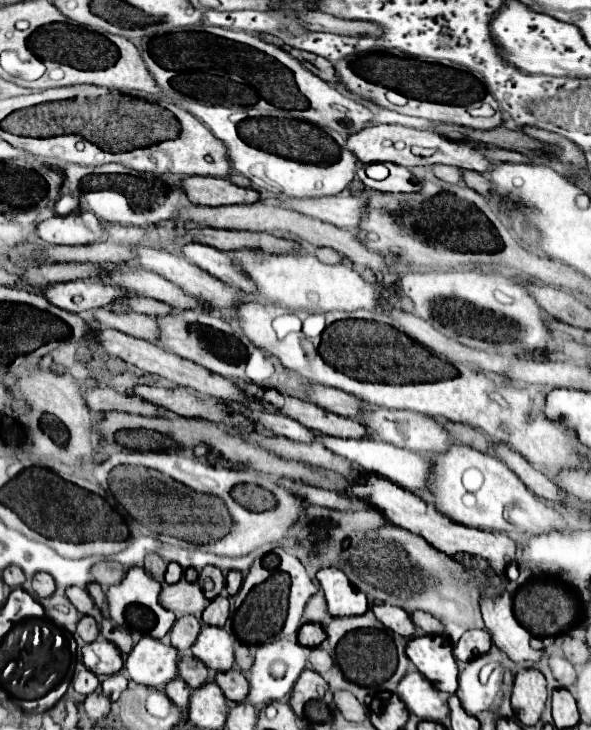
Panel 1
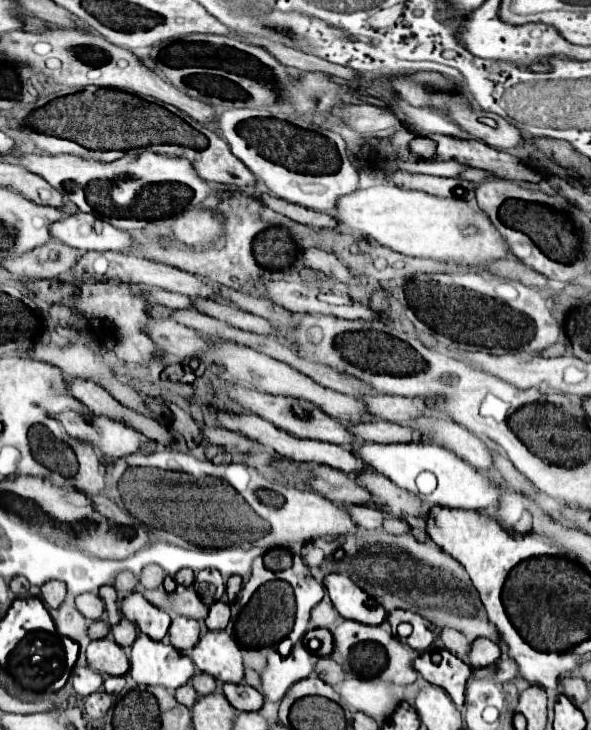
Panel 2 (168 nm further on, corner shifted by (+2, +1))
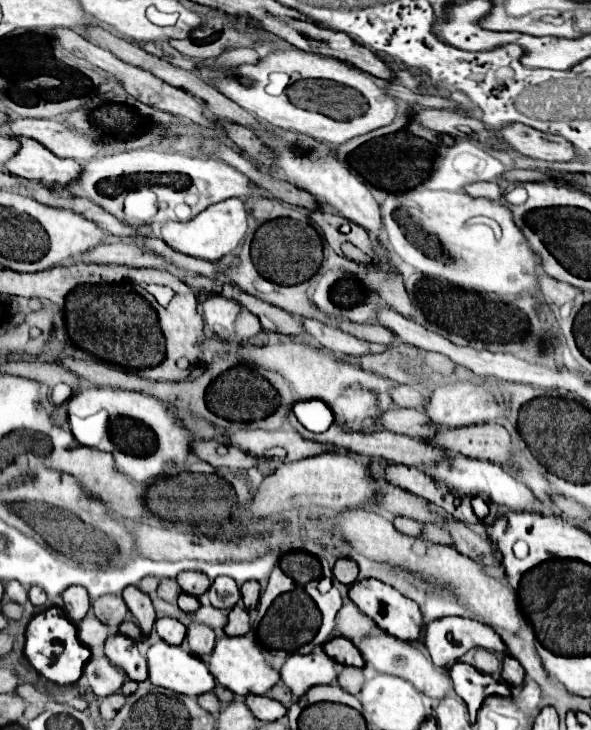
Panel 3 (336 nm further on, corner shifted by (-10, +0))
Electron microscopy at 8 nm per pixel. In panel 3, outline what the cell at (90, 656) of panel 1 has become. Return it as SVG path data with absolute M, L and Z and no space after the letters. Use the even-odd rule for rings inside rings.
M116 633L112 637L108 637L106 641L106 657L118 665L120 669L126 671L126 675L132 681L146 681L148 679L148 667L146 667L146 659L138 653L136 641L128 639L122 633Z

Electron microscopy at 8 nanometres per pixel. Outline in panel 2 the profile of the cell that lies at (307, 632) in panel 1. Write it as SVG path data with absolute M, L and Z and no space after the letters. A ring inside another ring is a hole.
M312 630L310 638L318 638L320 640L320 648L316 650L318 656L328 656L332 652L332 634L328 630Z

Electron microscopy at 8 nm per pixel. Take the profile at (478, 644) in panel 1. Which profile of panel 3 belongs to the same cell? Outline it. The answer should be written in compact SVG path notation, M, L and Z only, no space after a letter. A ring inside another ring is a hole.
M506 657L502 659L502 679L506 685L512 685L512 687L520 687L524 683L524 675L526 671L522 669L522 665L514 659L514 657Z

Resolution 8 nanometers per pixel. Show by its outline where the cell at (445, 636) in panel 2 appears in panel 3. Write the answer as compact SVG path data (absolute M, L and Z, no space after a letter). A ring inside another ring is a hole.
M476 649L474 651L474 661L476 661L476 667L486 673L486 675L492 675L494 679L500 679L500 671L502 671L502 663L498 659L498 655L486 651L486 649Z

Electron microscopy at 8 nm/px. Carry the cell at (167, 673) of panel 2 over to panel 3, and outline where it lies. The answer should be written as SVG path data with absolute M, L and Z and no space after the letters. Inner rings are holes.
M164 641L148 649L148 673L154 685L190 697L210 693L216 687L216 679L200 657Z

